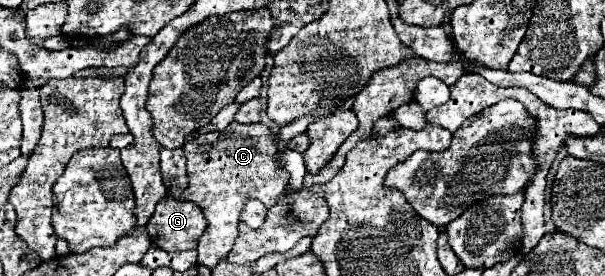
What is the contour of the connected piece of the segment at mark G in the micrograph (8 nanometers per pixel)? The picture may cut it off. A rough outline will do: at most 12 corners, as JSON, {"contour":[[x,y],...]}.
{"contour":[[196,203],[156,205],[148,233],[168,253],[196,249],[208,221]]}

